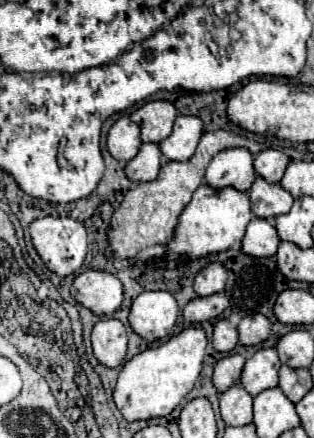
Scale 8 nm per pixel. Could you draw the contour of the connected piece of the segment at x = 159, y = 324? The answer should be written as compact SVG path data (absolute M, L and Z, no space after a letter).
M143 292L129 310L129 324L147 342L161 340L171 334L179 308L169 292Z

